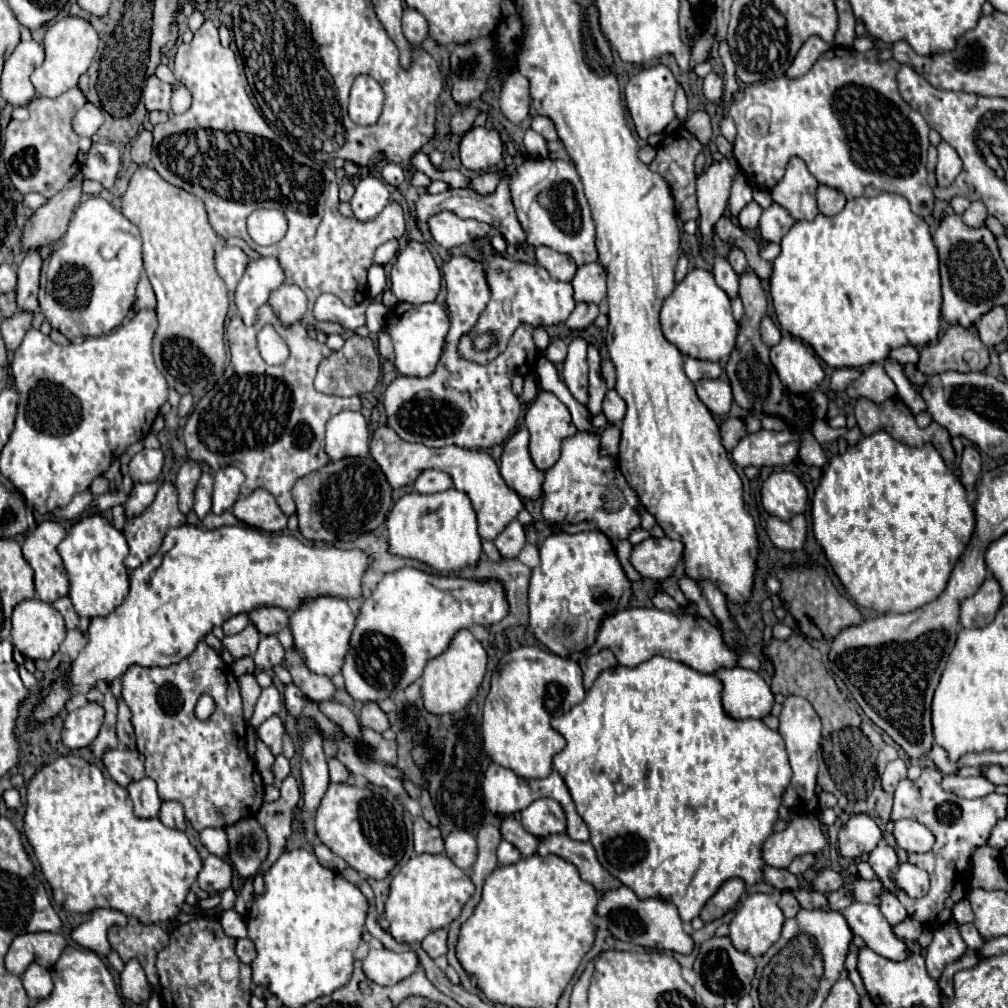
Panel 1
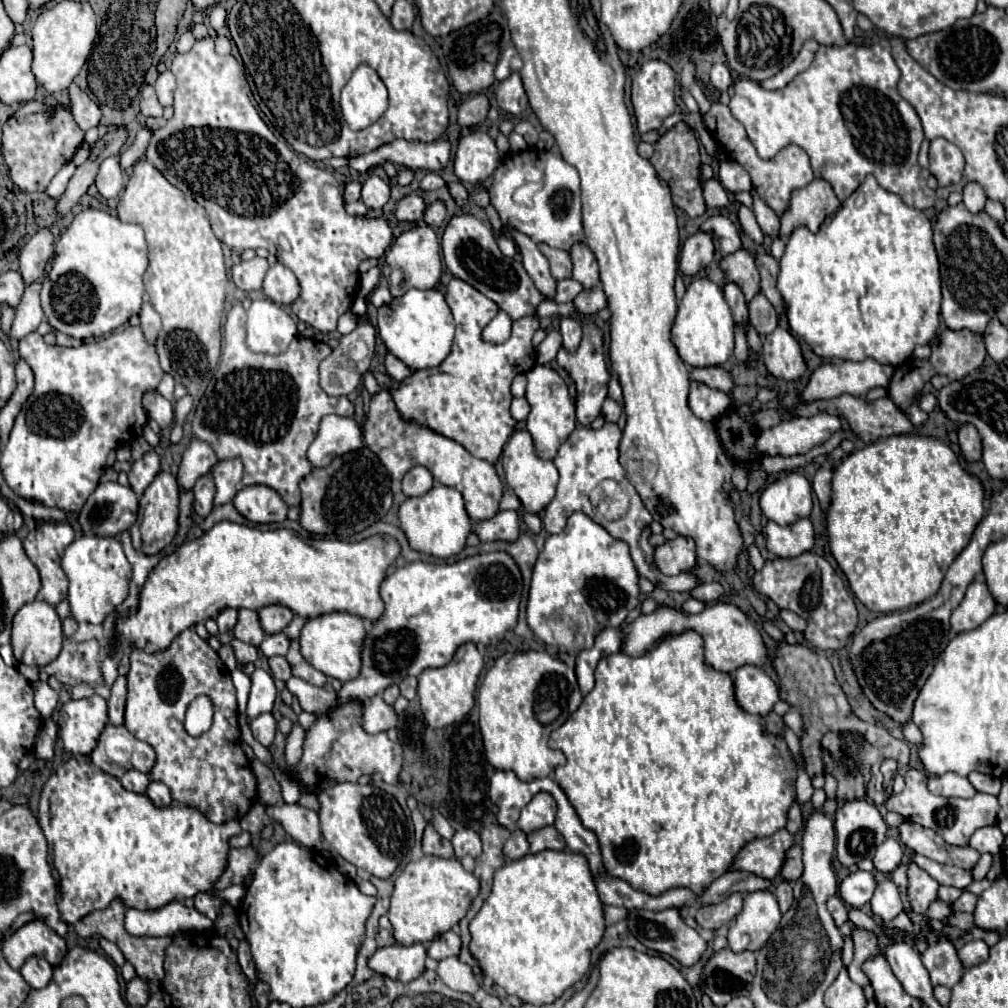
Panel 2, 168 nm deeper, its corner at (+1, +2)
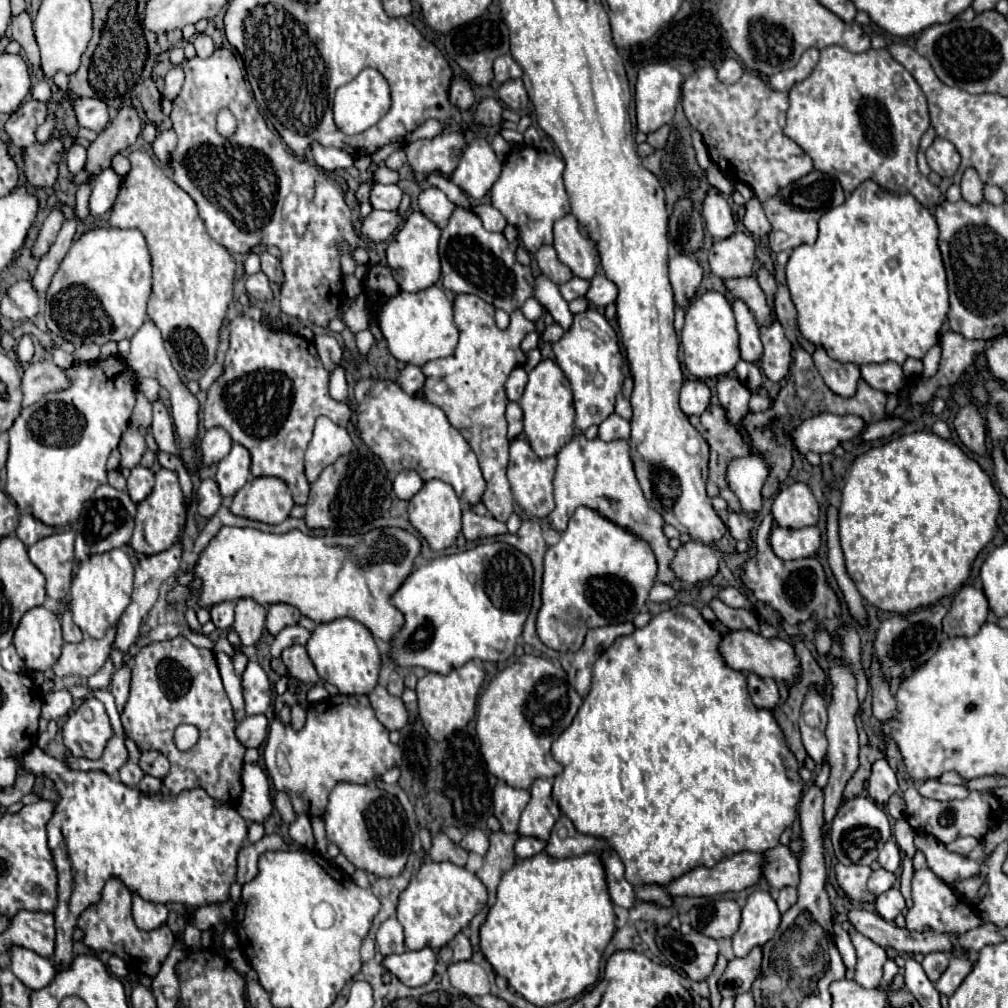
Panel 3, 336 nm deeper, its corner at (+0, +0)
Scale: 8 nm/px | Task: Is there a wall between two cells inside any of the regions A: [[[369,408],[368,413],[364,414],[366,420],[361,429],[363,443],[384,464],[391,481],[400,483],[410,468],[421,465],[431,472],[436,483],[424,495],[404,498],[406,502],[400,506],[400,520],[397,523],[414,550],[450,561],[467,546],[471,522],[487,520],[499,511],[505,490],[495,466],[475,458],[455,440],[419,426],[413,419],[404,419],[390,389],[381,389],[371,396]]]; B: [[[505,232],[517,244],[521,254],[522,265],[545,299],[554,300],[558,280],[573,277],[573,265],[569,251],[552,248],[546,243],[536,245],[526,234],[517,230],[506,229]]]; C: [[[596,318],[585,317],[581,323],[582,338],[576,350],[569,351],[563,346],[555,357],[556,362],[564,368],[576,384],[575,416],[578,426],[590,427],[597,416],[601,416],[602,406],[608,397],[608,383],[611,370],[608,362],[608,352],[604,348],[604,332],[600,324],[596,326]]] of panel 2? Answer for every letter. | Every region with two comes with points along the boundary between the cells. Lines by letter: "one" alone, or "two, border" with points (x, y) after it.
A: two, border (436, 484), (449, 485), (457, 491), (463, 500), (465, 512), (471, 521)
B: two, border (538, 245), (537, 248), (547, 260), (549, 272), (557, 280)
C: one

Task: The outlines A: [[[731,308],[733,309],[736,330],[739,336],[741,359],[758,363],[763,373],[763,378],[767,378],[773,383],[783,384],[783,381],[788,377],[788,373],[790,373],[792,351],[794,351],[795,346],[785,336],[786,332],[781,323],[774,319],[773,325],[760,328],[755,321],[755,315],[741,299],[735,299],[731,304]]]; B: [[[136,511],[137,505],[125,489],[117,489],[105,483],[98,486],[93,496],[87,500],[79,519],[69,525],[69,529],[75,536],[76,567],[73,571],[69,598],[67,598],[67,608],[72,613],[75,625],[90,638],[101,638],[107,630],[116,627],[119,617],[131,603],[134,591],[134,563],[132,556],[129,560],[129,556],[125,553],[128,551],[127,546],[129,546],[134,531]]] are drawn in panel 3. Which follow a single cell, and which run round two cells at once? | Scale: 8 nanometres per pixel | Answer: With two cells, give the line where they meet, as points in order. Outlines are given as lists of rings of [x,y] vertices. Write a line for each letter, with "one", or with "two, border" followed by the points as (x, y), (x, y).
A: two, border (760, 328), (759, 339), (762, 351), (758, 362)
B: two, border (126, 548), (114, 547), (109, 551), (89, 555), (76, 563)

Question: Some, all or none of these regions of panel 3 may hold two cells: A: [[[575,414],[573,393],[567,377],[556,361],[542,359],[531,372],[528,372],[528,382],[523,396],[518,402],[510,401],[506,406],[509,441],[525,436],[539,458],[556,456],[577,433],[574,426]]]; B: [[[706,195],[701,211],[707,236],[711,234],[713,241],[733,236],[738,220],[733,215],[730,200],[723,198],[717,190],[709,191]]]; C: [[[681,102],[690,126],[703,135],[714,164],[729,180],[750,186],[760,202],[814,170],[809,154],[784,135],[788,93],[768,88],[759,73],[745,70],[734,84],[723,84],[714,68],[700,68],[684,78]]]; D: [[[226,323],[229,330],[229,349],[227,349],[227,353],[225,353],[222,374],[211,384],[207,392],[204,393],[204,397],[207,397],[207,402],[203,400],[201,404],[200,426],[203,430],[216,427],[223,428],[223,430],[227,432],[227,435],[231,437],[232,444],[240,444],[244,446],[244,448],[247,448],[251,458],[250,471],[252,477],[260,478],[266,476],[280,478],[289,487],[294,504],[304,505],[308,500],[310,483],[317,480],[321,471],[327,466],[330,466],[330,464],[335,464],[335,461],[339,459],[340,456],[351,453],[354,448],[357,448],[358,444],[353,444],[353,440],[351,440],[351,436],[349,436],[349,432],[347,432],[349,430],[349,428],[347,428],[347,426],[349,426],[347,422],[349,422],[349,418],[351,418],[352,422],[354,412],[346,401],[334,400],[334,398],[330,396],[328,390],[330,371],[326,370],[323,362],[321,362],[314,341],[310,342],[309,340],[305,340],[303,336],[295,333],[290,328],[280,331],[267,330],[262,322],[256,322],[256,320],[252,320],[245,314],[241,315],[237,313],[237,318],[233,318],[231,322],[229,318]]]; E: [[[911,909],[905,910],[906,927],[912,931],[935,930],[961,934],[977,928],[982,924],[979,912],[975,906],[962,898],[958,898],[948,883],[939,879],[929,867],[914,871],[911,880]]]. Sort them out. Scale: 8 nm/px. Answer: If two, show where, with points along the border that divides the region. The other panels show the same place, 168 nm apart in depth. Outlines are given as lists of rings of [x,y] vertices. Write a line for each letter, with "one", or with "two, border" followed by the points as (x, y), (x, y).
A: two, border (518, 402), (523, 415), (523, 435)
B: one
C: one
D: two, border (346, 427), (325, 415), (313, 424), (310, 441), (303, 454), (303, 470), (310, 482)
E: one

